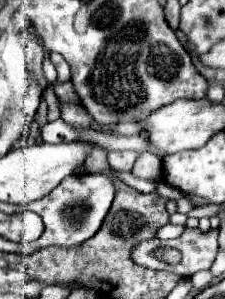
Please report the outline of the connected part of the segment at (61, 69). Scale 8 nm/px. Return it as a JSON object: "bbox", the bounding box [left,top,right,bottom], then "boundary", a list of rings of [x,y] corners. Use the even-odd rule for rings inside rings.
{"bbox":[50,52,70,82],"boundary":[[[50,52],[50,60],[54,62],[54,66],[58,70],[58,82],[70,80],[70,66],[68,66],[68,62],[60,54],[56,54],[56,52]]]}

